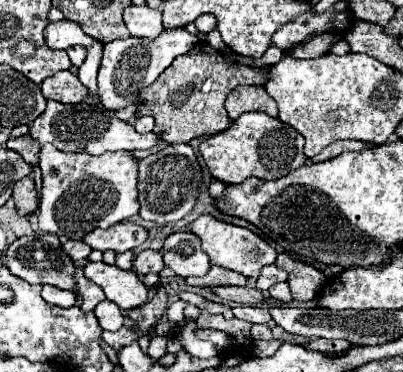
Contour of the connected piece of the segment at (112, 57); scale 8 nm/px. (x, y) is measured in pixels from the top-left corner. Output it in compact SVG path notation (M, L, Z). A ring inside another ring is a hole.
M177 28L171 32L163 30L159 38L155 40L125 38L125 40L113 40L113 42L103 44L103 58L101 58L99 76L97 76L97 96L101 104L109 110L121 110L135 104L139 98L139 92L151 86L159 78L159 74L167 66L171 66L171 62L177 56L187 54L195 42L197 42L197 36L191 36L185 28Z

